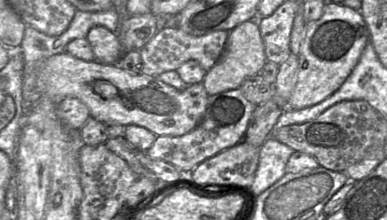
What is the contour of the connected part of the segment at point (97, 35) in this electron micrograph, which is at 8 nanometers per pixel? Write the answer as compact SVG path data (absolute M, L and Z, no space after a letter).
M104 26L92 27L86 38L92 47L95 60L98 62L116 64L124 53L117 34Z

